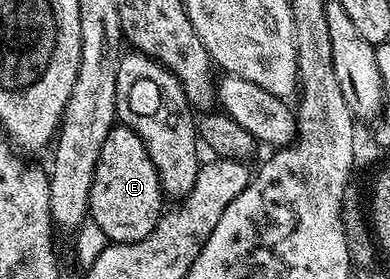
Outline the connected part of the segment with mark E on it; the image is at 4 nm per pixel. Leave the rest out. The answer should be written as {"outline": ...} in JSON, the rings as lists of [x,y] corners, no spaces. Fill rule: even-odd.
{"outline":[[[113,126],[110,136],[106,136],[106,144],[102,144],[102,152],[94,168],[88,201],[91,221],[102,228],[109,243],[146,240],[160,222],[161,214],[165,213],[164,202],[166,195],[150,160],[150,152],[146,152],[146,144],[142,144],[130,127]]]}

